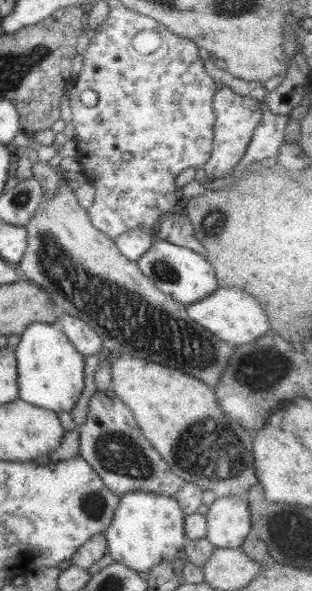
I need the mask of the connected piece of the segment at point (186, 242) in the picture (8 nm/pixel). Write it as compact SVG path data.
M187 216L169 217L168 221L163 220L160 223L160 229L155 239L169 241L174 245L180 245L188 249L194 250L202 256L206 255L206 249L196 239L194 228L191 226L191 221Z

